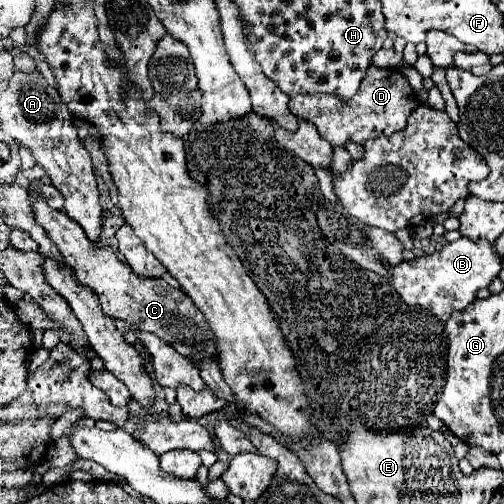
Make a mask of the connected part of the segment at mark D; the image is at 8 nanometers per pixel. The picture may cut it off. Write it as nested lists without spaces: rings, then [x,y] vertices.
[[[369,66],[359,92],[349,100],[341,102],[333,94],[297,94],[291,96],[289,110],[299,118],[311,122],[321,138],[331,142],[331,146],[345,146],[347,140],[363,144],[367,138],[391,136],[405,128],[409,114],[419,106],[415,90],[407,84],[399,70],[379,70],[377,66]]]

